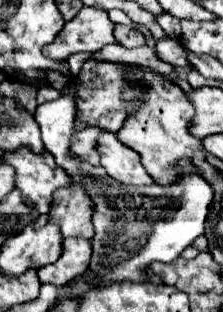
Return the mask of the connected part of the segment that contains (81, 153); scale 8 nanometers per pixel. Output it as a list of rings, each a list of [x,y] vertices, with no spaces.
[[[94,126],[74,132],[72,134],[72,156],[76,156],[78,160],[84,160],[84,162],[90,162],[92,166],[98,166],[100,156],[96,152],[96,140],[100,134],[102,134],[102,130],[94,128]]]

